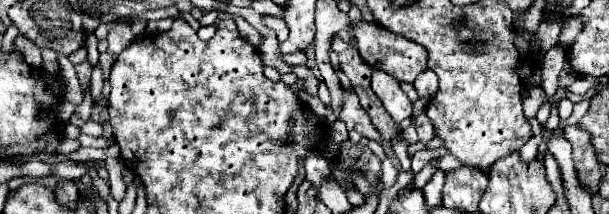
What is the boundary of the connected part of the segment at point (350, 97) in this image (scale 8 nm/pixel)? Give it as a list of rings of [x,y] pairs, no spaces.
[[[345,94],[345,102],[343,102],[343,110],[339,114],[339,120],[343,120],[349,130],[357,130],[365,138],[369,134],[369,140],[375,140],[381,144],[379,130],[373,126],[367,110],[359,104],[359,98],[355,94]]]

